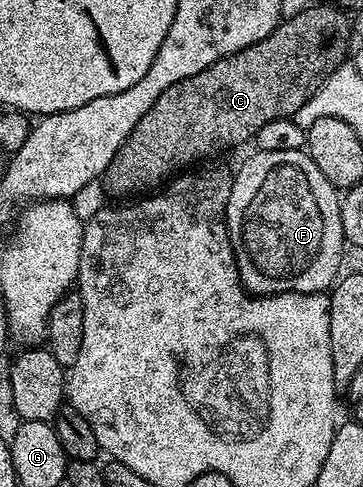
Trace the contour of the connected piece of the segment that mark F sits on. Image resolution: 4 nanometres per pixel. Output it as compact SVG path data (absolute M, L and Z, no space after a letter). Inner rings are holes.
M254 150L253 156L242 165L238 171L235 171L233 175L233 184L231 185L231 197L227 201L227 209L225 210L225 224L229 230L229 236L231 237L231 245L233 246L233 252L237 258L237 272L241 274L241 284L245 287L246 291L250 295L278 295L279 293L325 293L332 288L333 284L337 282L339 278L339 272L341 267L341 250L346 250L347 244L343 237L343 221L341 220L341 195L338 188L331 185L331 181L327 181L327 177L323 177L323 173L319 173L319 165L315 165L315 161L311 161L311 157L305 151L292 151L291 153L267 153L266 151Z

